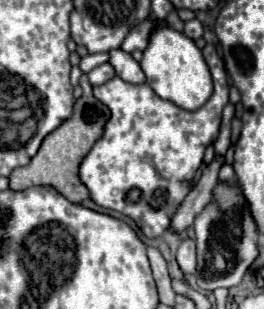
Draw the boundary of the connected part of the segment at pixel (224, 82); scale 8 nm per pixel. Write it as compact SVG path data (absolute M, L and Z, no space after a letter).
M212 44L202 50L214 78L210 100L194 110L184 112L152 92L148 84L136 86L114 76L94 88L94 96L104 102L112 116L104 136L94 144L80 164L80 178L90 190L90 198L104 206L130 216L148 238L160 236L188 194L190 182L204 160L204 150L218 136L222 108L228 104L228 76L224 62Z

